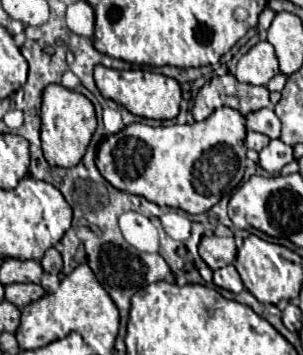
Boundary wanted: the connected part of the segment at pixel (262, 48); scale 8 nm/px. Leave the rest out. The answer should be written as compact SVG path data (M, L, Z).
M267 41L257 43L251 47L237 63L235 77L241 83L251 83L251 85L267 85L269 79L273 79L279 73L277 67L277 57L273 47Z

